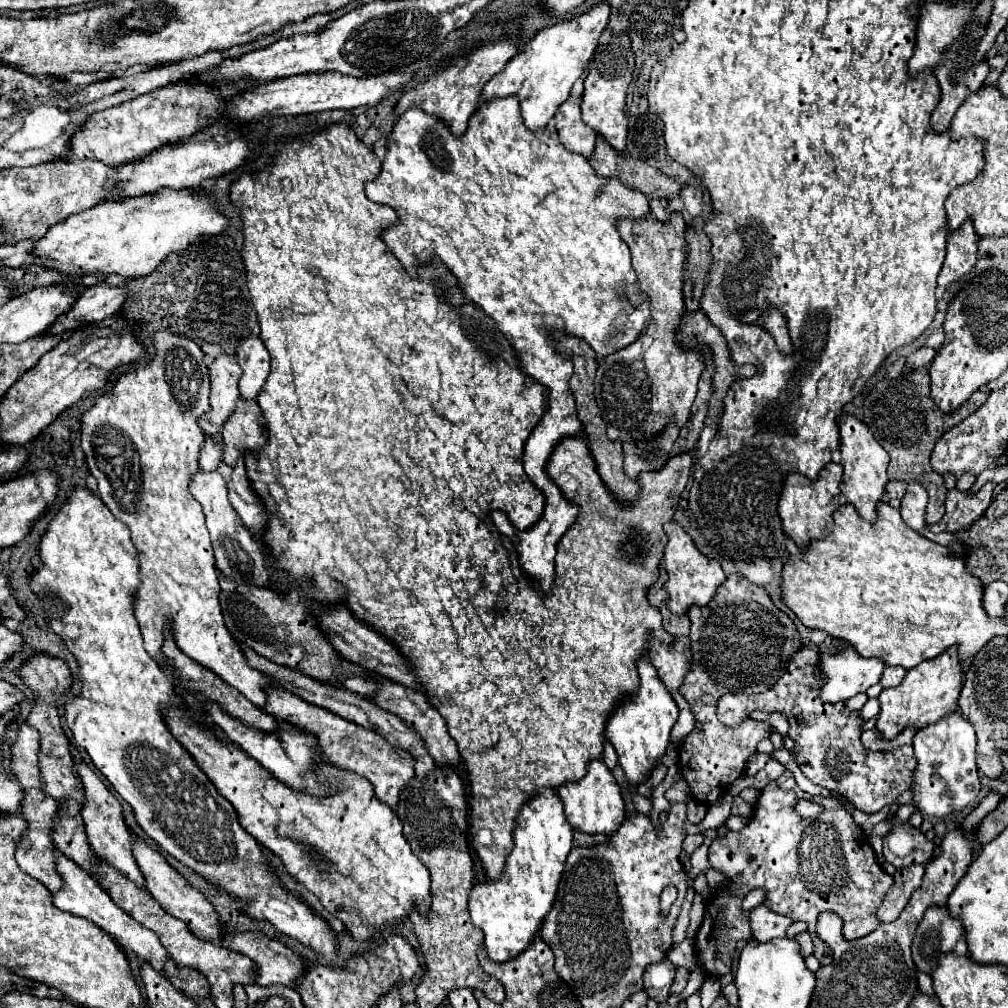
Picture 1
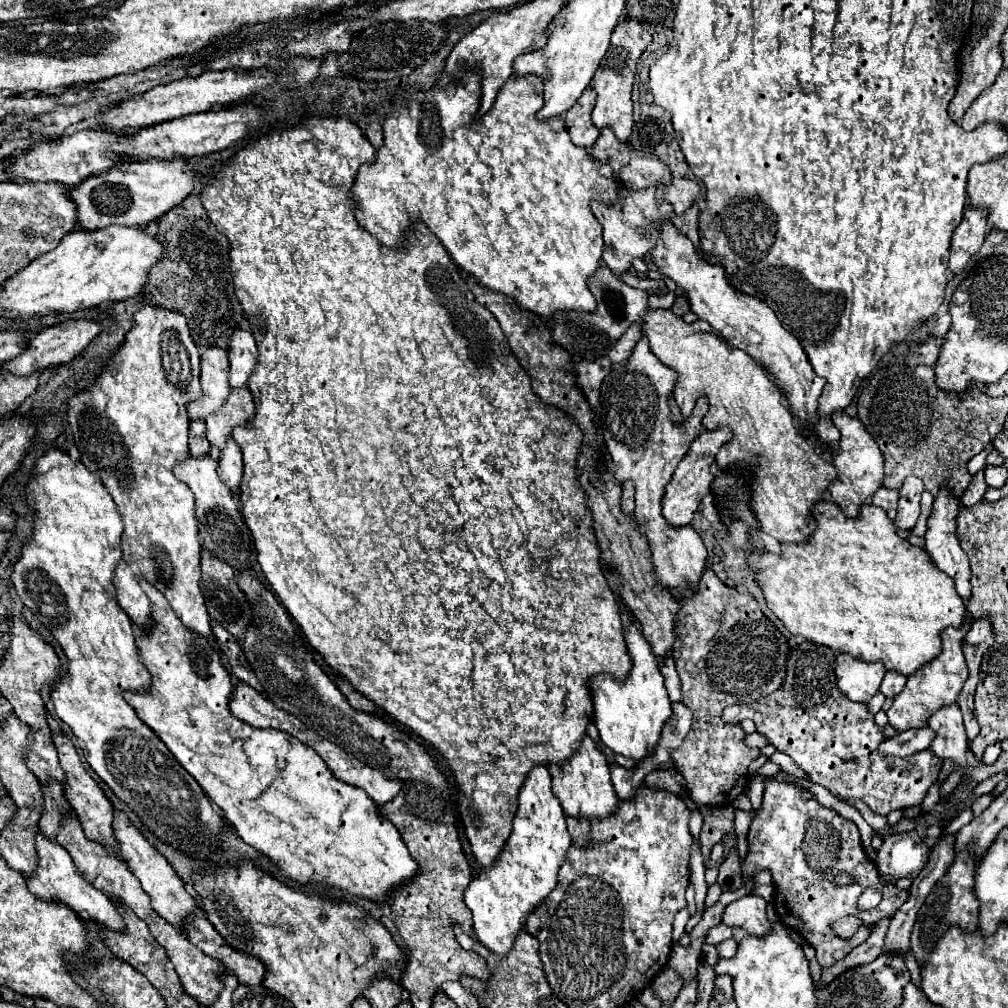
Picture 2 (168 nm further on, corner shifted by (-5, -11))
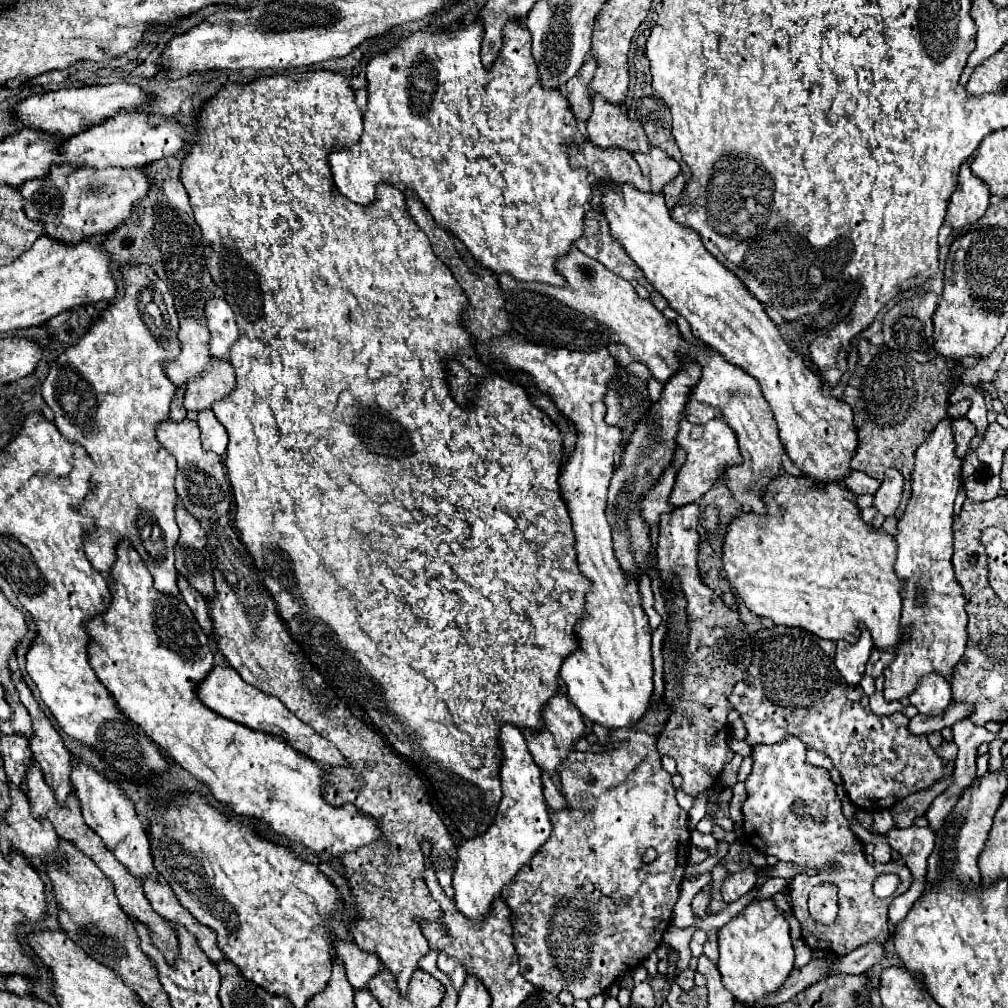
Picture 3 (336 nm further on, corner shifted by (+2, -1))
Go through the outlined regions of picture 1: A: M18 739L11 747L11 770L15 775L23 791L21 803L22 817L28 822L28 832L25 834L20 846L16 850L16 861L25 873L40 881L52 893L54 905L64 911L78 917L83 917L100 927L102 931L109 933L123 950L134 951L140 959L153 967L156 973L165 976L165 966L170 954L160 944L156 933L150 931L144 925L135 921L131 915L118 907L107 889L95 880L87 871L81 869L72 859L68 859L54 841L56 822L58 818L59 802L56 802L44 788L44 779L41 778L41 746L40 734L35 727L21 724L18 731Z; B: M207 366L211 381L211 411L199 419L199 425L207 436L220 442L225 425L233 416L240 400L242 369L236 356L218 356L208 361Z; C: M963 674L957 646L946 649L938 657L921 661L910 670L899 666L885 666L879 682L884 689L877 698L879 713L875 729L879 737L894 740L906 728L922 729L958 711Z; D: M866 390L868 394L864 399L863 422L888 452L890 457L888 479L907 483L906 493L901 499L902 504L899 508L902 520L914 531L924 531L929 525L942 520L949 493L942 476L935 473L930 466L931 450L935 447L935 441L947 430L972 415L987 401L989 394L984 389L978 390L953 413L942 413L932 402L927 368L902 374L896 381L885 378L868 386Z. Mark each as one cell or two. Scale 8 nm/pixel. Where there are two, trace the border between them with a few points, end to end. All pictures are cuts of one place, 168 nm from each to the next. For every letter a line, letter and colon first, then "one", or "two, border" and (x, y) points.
A: two, border (57, 850), (55, 852), (56, 869), (61, 875), (63, 883), (61, 889), (53, 894)
B: one
C: two, border (907, 670), (901, 682), (895, 686), (884, 688)
D: two, border (907, 483), (917, 481), (925, 489), (928, 497), (924, 518), (929, 524)

